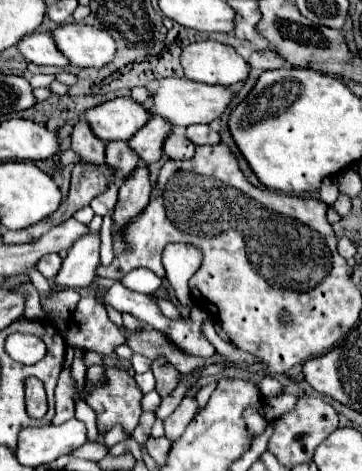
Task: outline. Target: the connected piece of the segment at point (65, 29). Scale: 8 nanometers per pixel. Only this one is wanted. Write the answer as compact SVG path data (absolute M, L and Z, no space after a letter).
M62 24L52 32L58 48L74 66L102 68L112 62L116 54L114 38L88 24Z

